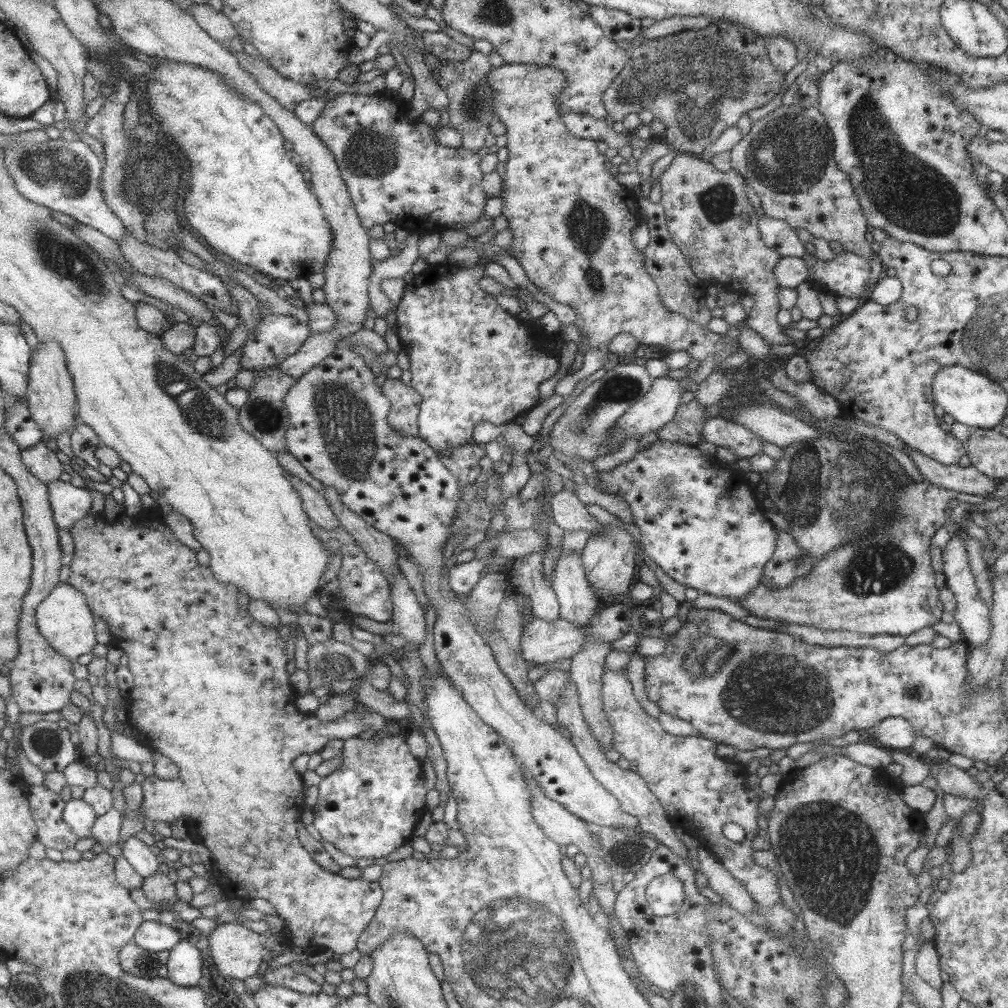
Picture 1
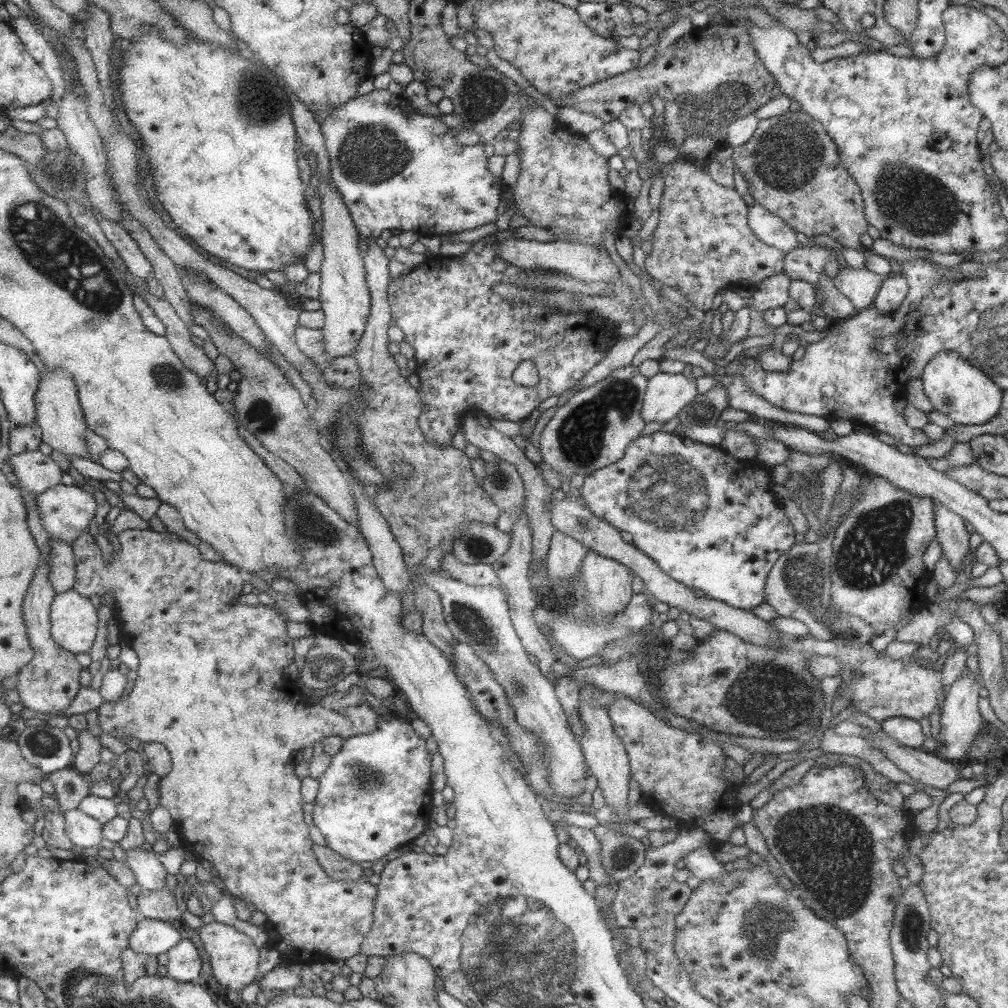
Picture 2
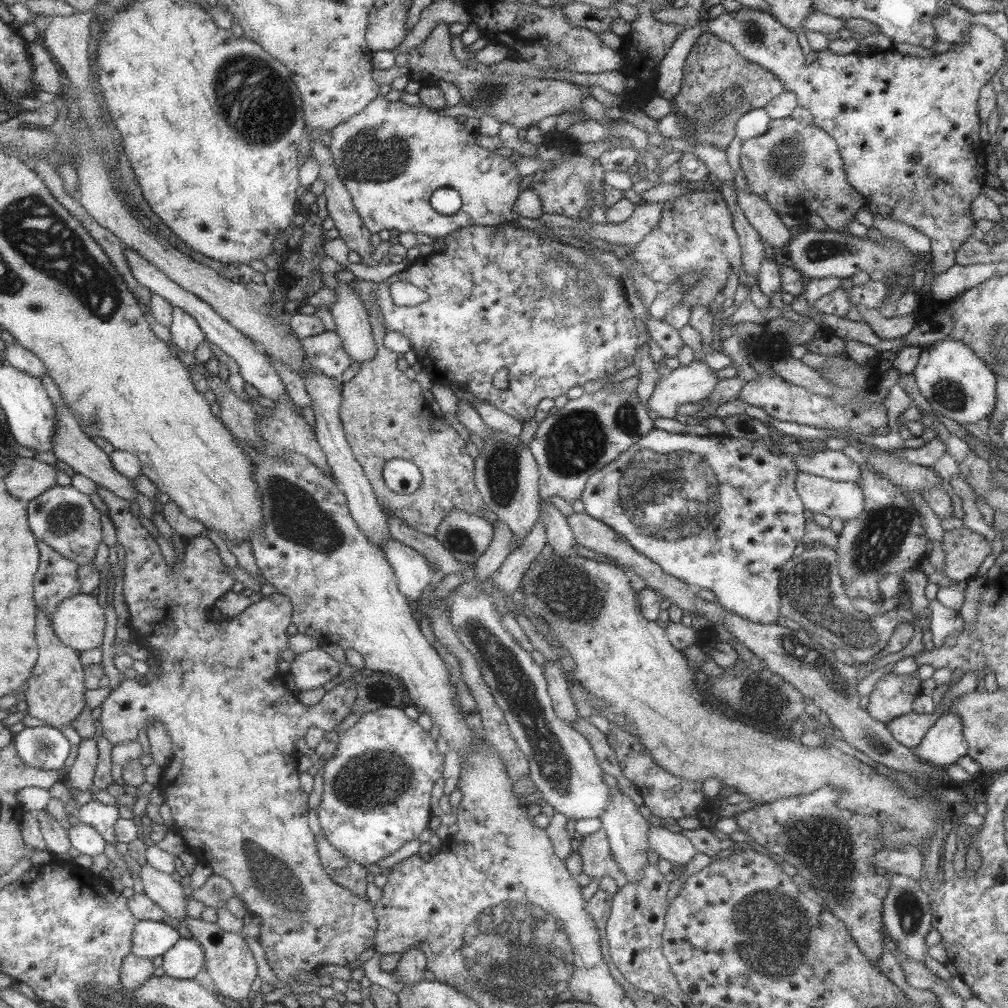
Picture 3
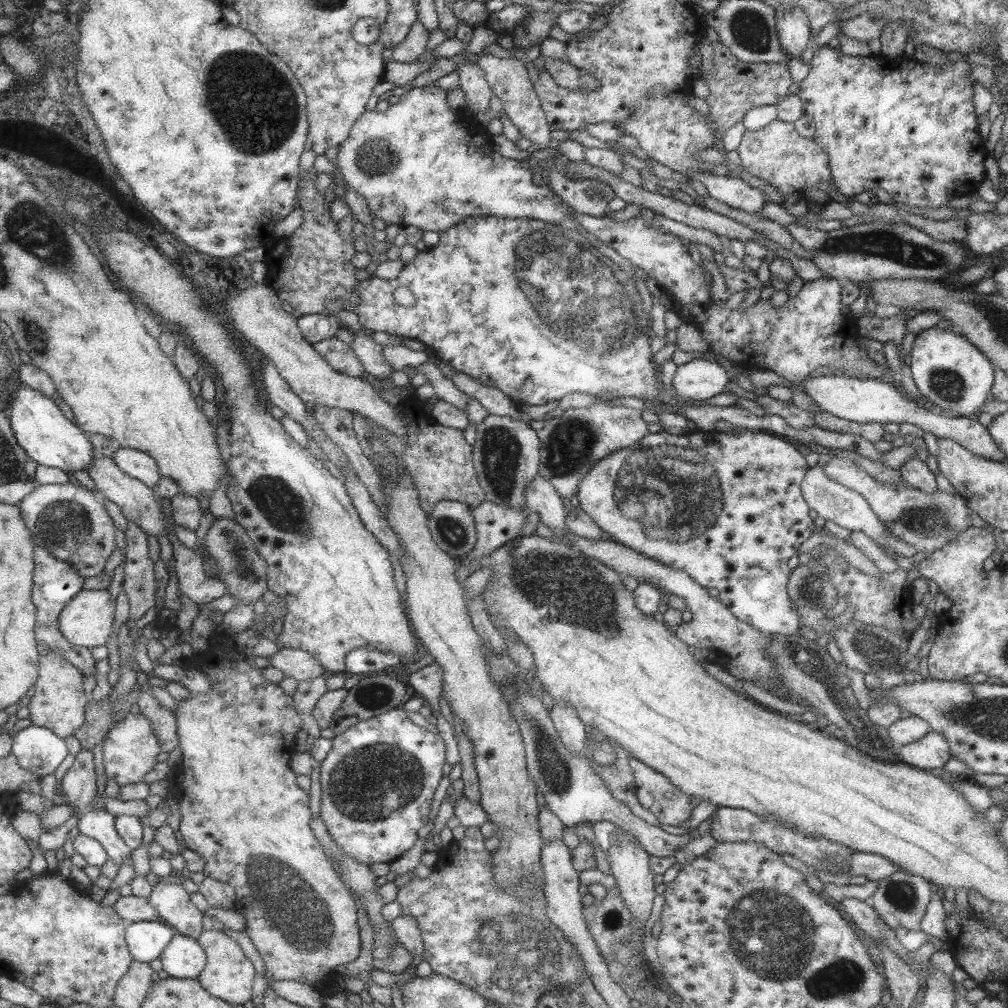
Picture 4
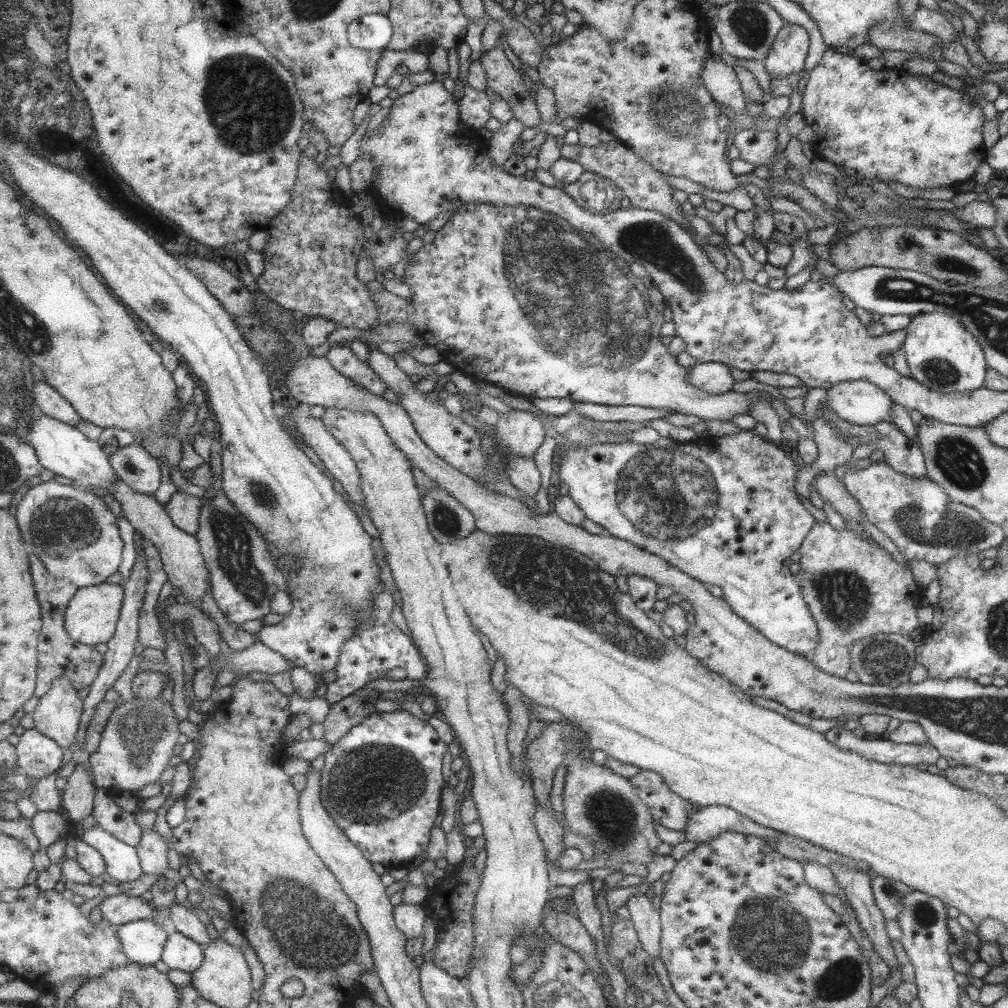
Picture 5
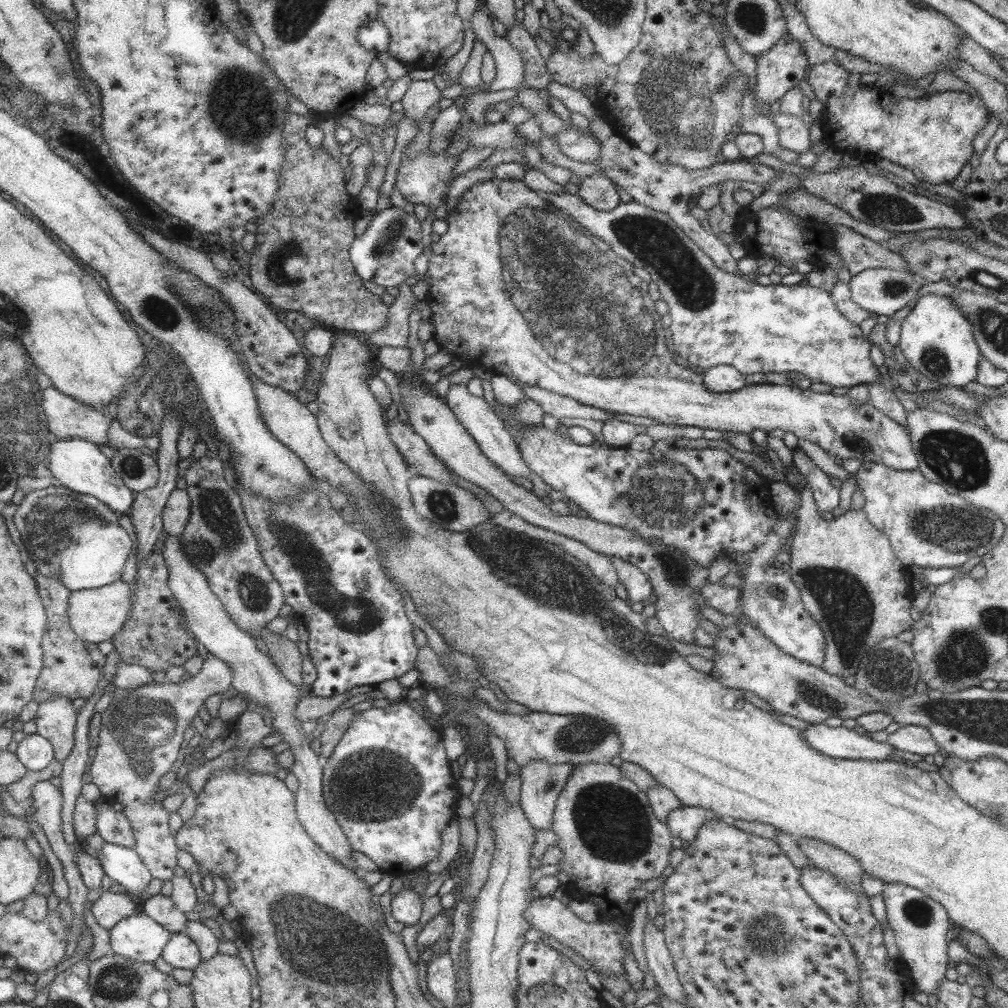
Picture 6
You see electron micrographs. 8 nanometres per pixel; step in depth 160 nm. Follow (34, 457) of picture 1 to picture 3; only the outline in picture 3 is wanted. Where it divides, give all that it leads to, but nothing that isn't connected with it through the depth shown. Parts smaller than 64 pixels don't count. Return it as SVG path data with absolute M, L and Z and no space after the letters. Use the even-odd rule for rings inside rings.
M20 457L5 482L13 496L28 503L57 485L55 467L33 458Z

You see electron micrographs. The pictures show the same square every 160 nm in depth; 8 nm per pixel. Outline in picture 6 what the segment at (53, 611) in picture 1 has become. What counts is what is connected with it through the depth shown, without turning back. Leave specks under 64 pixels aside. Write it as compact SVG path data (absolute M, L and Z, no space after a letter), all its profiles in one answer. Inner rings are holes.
M117 581L101 588L72 591L70 598L70 620L80 640L99 644L111 642L128 622L132 612L133 586L130 583Z

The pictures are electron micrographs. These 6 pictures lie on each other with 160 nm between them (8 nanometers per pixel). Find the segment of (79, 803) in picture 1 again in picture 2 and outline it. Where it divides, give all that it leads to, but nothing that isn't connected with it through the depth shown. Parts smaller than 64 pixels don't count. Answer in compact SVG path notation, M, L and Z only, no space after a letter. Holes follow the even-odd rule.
M79 808L66 811L65 817L67 836L75 845L80 848L101 847L104 838L104 825L100 820L95 820Z

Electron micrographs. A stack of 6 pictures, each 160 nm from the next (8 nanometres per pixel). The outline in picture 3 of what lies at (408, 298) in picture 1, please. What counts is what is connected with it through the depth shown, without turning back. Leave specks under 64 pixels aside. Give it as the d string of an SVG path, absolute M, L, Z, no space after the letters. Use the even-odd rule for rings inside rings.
M511 222L501 223L497 226L464 226L442 237L442 241L445 244L444 250L418 256L410 262L410 265L404 271L394 274L385 282L374 284L373 282L356 282L353 280L353 289L360 293L360 299L364 301L368 312L374 308L374 304L380 308L380 318L384 321L384 327L387 328L387 331L399 332L408 339L410 350L416 354L416 368L431 374L434 382L468 390L475 398L495 406L495 408L505 412L522 424L533 417L539 400L563 396L572 386L582 386L589 380L609 379L613 374L617 374L621 368L629 366L633 356L638 354L637 334L639 332L633 326L633 314L631 314L625 291L619 286L619 282L615 278L609 276L609 270L601 268L601 265L596 263L591 253L569 244L562 244L553 237L540 235ZM400 281L408 281L417 289L421 289L425 293L424 301L417 306L397 306L390 293L390 287ZM501 368L507 369L508 386L505 389L495 389L491 384L491 376Z

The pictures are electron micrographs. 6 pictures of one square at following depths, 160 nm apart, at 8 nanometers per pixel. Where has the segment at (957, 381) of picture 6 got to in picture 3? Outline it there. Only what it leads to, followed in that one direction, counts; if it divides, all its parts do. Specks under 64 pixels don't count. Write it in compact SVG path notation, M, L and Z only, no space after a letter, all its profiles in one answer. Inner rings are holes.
M936 340L920 349L912 372L915 384L933 412L958 424L987 419L996 404L996 374L972 348L958 340Z

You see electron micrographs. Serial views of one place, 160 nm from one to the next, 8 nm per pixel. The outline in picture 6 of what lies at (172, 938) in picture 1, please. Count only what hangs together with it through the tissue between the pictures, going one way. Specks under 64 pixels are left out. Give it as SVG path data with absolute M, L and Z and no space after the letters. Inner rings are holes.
M143 911L118 922L109 934L111 952L146 963L161 958L174 935Z

